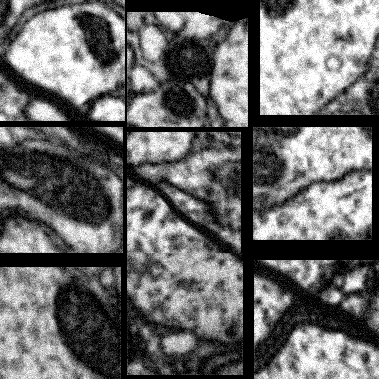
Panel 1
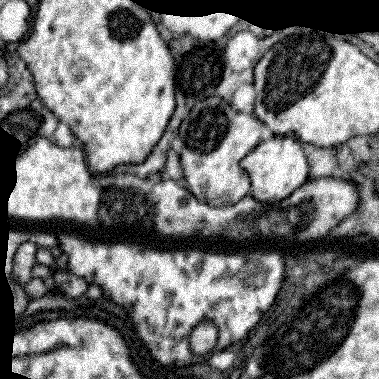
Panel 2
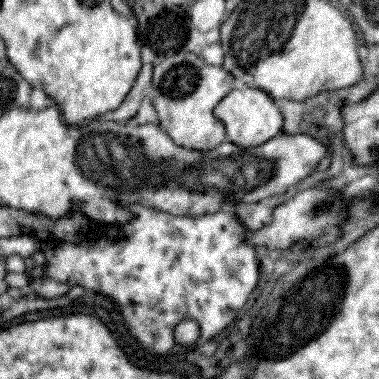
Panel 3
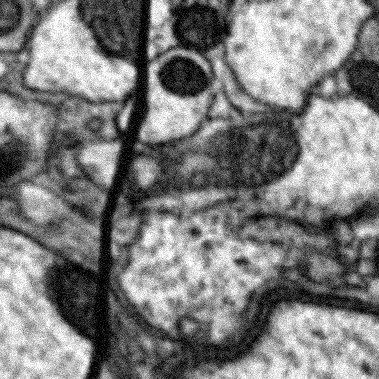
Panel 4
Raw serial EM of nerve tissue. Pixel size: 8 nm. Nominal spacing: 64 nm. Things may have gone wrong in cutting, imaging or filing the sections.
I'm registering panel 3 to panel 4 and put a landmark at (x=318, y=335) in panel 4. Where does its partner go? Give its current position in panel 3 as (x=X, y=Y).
(x=65, y=344)

